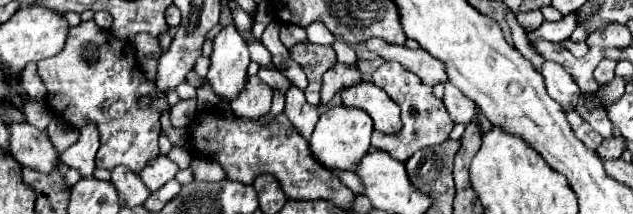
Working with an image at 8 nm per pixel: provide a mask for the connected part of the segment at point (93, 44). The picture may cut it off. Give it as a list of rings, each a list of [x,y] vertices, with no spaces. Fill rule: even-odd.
[[[80,22],[76,28],[70,28],[66,46],[60,54],[54,58],[44,58],[38,62],[38,74],[46,86],[46,104],[48,108],[60,116],[60,120],[70,126],[72,130],[82,130],[88,124],[94,124],[100,134],[100,150],[96,154],[96,168],[114,170],[116,166],[124,164],[132,172],[140,172],[148,160],[156,158],[160,154],[158,150],[158,138],[160,138],[160,116],[170,110],[168,100],[154,82],[150,82],[134,56],[134,50],[128,42],[120,42],[116,36],[112,36],[108,30],[102,30],[96,26],[96,22]],[[142,96],[150,96],[152,102],[148,106],[140,106],[138,100]]]

